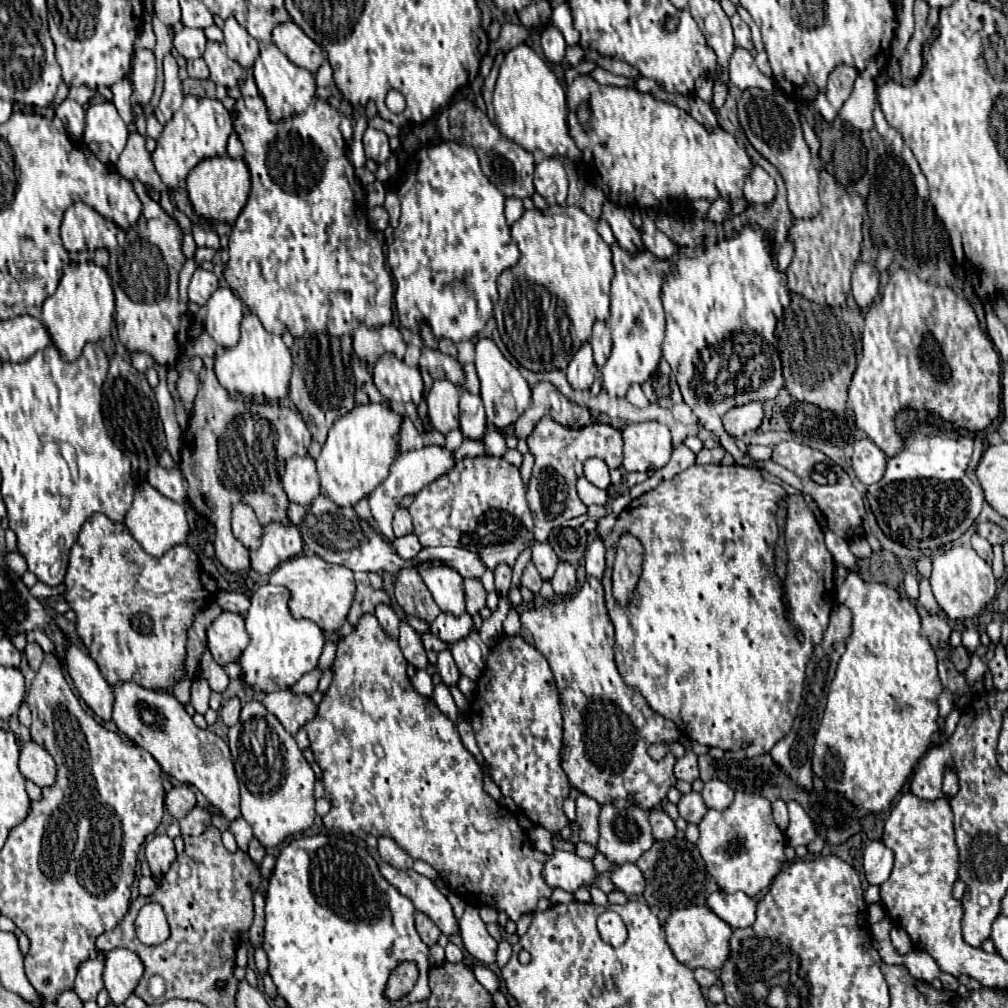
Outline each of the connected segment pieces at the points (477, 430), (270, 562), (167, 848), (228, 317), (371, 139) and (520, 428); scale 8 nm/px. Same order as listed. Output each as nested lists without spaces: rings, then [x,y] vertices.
[[[462,391],[459,428],[468,439],[482,439],[486,433],[486,413],[480,395]]]
[[[268,523],[262,527],[262,545],[250,551],[250,565],[260,575],[270,575],[282,561],[296,557],[304,551],[304,541],[296,525]]]
[[[154,835],[146,843],[146,861],[154,877],[162,877],[176,861],[176,849],[168,835]]]
[[[218,287],[206,303],[208,315],[204,329],[220,347],[232,347],[240,339],[240,321],[244,315],[244,303],[240,297],[228,289]]]
[[[368,127],[364,131],[364,151],[368,159],[374,159],[376,163],[384,163],[390,157],[390,145],[388,145],[388,135],[380,129]]]
[[[540,381],[532,389],[532,405],[524,413],[524,417],[520,417],[520,421],[516,421],[514,435],[526,439],[534,431],[534,427],[538,425],[538,421],[542,417],[550,417],[556,423],[570,427],[570,429],[582,429],[582,427],[588,427],[590,423],[596,421],[588,407],[582,407],[574,401],[568,401],[548,381]]]

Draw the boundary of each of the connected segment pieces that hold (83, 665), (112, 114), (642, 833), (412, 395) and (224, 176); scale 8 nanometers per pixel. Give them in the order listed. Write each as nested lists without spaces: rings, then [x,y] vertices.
[[[74,645],[66,651],[66,669],[84,703],[102,721],[112,721],[112,687],[104,681],[98,665]]]
[[[110,101],[92,103],[86,109],[84,143],[104,165],[116,165],[126,141],[128,127]]]
[[[604,805],[600,811],[600,841],[598,841],[598,851],[608,857],[614,865],[622,863],[636,863],[638,857],[648,851],[654,843],[652,827],[648,821],[648,813],[640,807],[630,807],[630,809],[616,809],[614,805]]]
[[[386,353],[374,367],[374,385],[392,403],[414,403],[424,399],[424,383],[418,367],[410,367],[404,361]]]
[[[228,155],[224,157],[208,157],[202,159],[188,175],[188,197],[194,207],[194,211],[210,221],[226,221],[234,223],[236,217],[240,215],[242,207],[248,201],[250,193],[250,173],[248,165],[244,159],[230,159]]]

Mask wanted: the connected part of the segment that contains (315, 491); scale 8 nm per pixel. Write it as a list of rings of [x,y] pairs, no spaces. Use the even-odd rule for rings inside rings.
[[[312,457],[288,459],[282,485],[292,503],[308,507],[320,495],[320,483],[314,459]]]

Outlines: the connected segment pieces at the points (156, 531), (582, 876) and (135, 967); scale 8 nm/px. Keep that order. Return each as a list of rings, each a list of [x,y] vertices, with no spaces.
[[[142,481],[136,487],[134,493],[134,503],[130,507],[130,511],[126,513],[124,519],[126,527],[130,529],[132,537],[142,545],[142,549],[154,557],[162,557],[164,553],[168,553],[174,545],[184,543],[188,533],[190,533],[190,525],[184,513],[184,507],[180,503],[174,503],[172,499],[164,497],[162,493],[158,493],[152,485],[148,485],[146,481]]]
[[[554,851],[552,859],[544,865],[544,879],[550,887],[560,887],[574,893],[580,887],[596,887],[592,883],[598,879],[598,873],[592,861],[582,859],[576,853]]]
[[[118,947],[108,951],[104,967],[104,987],[110,993],[114,1005],[122,1005],[136,989],[144,975],[144,963],[130,949]]]

